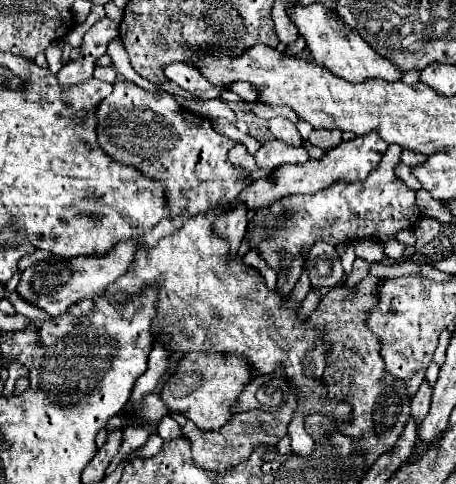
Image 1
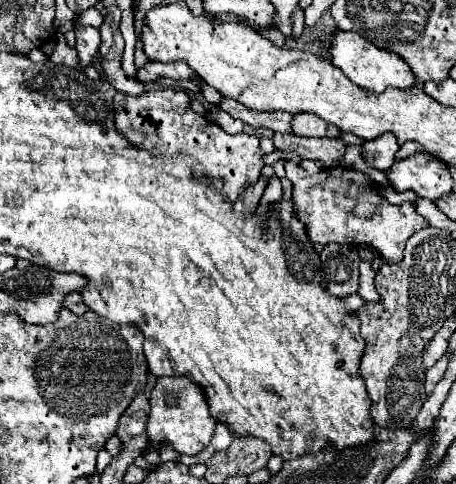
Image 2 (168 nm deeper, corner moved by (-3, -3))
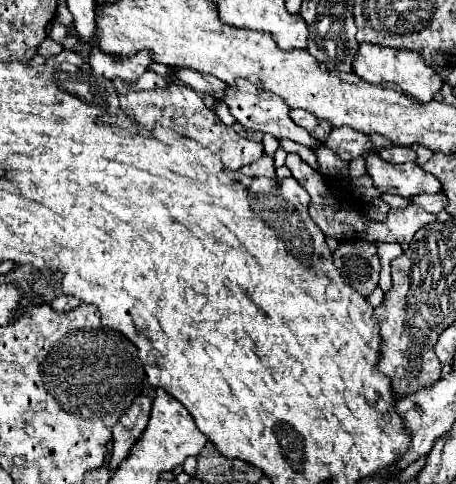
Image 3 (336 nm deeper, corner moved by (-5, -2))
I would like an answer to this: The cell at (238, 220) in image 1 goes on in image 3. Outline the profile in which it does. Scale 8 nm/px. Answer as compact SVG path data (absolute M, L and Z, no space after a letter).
M262 155L256 163L250 163L240 171L248 177L274 177L274 159L270 155Z

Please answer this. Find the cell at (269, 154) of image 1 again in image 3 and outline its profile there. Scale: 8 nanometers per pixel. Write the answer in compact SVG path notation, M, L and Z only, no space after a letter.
M334 127L324 145L330 147L334 153L338 153L338 157L344 161L358 159L360 155L366 153L376 153L376 147L372 145L370 137L350 127Z

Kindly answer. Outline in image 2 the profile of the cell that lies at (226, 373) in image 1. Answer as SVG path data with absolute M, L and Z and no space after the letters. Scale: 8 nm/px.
M188 376L158 378L150 394L150 414L146 424L152 448L158 450L162 442L168 442L180 454L198 454L210 444L214 430L216 430L216 420L210 414L210 406L200 384L194 384L192 380L188 380Z

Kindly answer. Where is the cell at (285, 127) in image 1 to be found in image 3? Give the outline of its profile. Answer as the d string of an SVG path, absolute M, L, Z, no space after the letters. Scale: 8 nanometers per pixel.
M174 67L172 73L184 85L192 87L194 91L198 91L202 97L222 95L222 87L226 87L226 83L222 83L220 79L214 79L214 75L204 75L204 73L198 73L194 69L188 69L188 67Z

